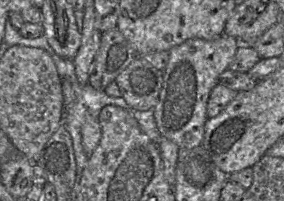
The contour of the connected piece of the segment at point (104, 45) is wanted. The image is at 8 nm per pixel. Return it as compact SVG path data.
M117 27L103 32L88 83L97 90L105 90L137 57L138 52Z

